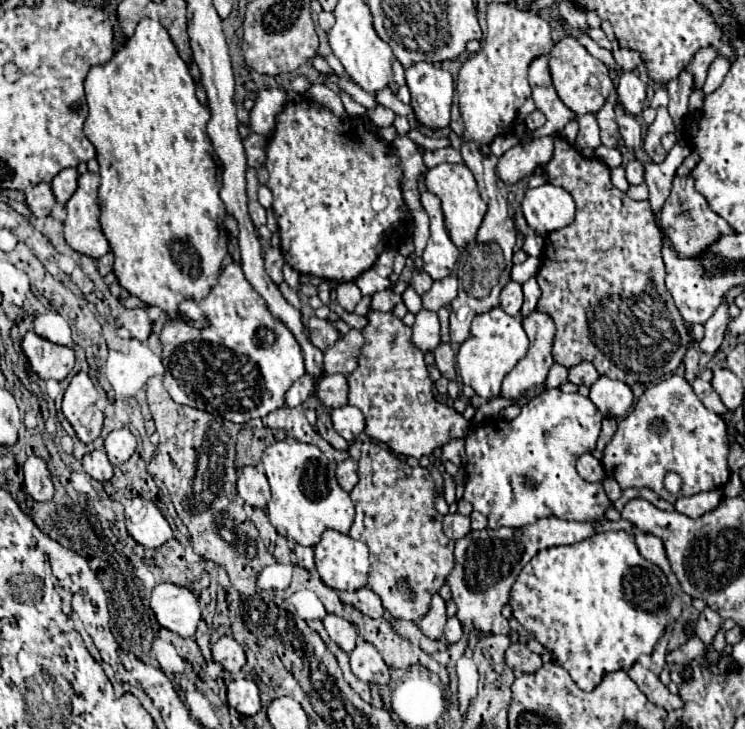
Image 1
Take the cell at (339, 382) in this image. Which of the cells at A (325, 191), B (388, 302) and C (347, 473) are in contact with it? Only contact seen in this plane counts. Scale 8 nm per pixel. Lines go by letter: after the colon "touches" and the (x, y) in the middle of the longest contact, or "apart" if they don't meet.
A: apart
B: apart
C: apart

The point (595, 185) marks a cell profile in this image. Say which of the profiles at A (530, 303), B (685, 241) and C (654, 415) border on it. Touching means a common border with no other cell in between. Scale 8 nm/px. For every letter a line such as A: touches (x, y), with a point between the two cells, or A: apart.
A: touches (539, 289)
B: touches (659, 226)
C: touches (659, 380)

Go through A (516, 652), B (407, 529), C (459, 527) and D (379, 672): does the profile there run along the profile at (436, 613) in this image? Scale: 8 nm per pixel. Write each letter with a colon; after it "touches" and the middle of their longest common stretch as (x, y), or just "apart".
A: apart
B: touches (429, 607)
C: apart
D: apart

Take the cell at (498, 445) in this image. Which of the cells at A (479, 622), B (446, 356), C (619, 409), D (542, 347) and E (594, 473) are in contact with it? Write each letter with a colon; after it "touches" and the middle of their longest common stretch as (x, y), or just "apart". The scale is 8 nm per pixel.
A: touches (541, 518)
B: apart
C: touches (595, 406)
D: touches (538, 393)
E: touches (578, 471)

